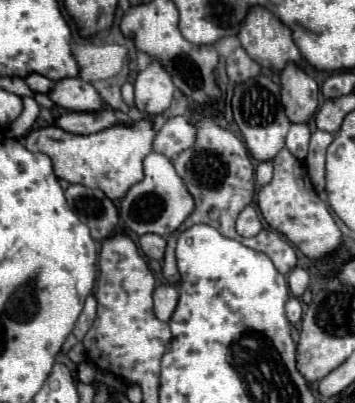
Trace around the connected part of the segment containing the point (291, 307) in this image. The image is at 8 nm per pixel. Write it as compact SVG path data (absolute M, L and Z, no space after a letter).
M290 297L286 303L286 317L292 325L296 325L302 319L302 303L296 297Z

